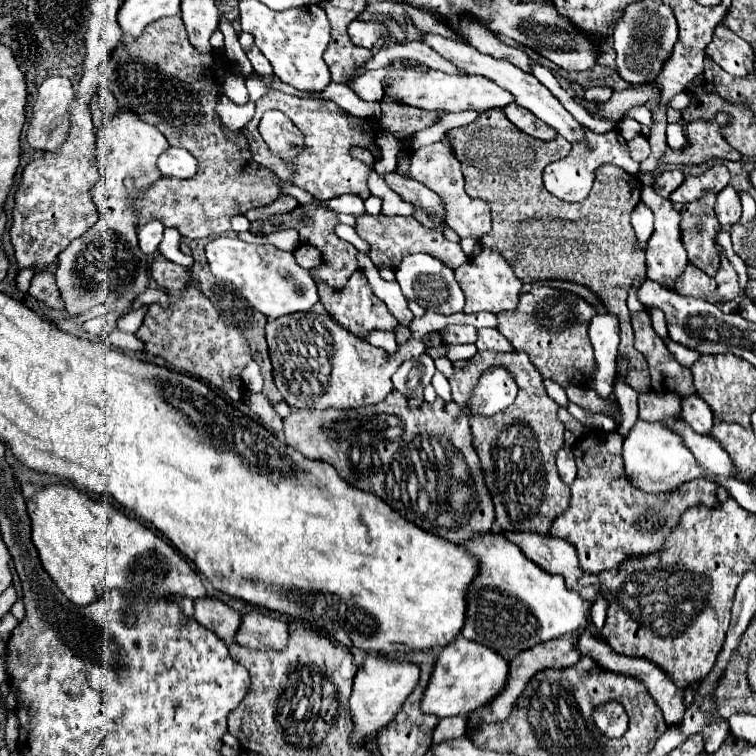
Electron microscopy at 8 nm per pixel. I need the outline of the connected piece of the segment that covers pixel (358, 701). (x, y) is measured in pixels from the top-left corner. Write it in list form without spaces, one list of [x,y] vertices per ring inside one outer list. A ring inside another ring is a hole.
[[[370,651],[354,677],[354,689],[350,695],[350,713],[356,727],[352,741],[360,743],[362,739],[372,739],[384,725],[388,725],[398,713],[404,699],[418,685],[418,677],[420,673],[414,661],[394,661],[392,657]]]

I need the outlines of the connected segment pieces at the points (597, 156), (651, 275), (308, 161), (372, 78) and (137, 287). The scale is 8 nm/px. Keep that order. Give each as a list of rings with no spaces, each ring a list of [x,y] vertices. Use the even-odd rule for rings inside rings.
[[[582,127],[582,129],[586,129],[586,141],[578,141],[578,145],[572,145],[572,151],[570,151],[568,157],[550,163],[543,172],[545,188],[552,195],[556,195],[558,199],[562,199],[562,201],[582,201],[590,193],[590,189],[592,189],[594,171],[600,165],[604,165],[604,163],[618,165],[618,167],[622,167],[630,175],[638,175],[638,171],[640,171],[640,165],[630,159],[628,143],[620,135],[620,131],[612,129],[608,133],[594,133],[588,127]]]
[[[644,187],[642,189],[642,201],[654,211],[654,233],[648,241],[648,249],[646,249],[646,259],[648,259],[648,279],[660,283],[662,287],[668,287],[670,291],[674,291],[674,285],[678,281],[678,277],[684,273],[688,259],[686,259],[686,249],[680,241],[680,213],[672,207],[672,203],[668,199],[662,199],[652,187]]]
[[[270,93],[256,103],[256,115],[242,131],[244,131],[246,139],[250,141],[250,151],[252,151],[252,157],[256,163],[264,165],[272,173],[278,173],[280,179],[292,181],[294,185],[306,189],[316,199],[332,199],[332,197],[340,197],[344,193],[354,193],[354,195],[360,195],[362,199],[368,199],[366,197],[368,165],[352,159],[348,153],[352,145],[368,147],[368,143],[362,139],[362,135],[356,129],[350,127],[350,121],[344,117],[344,111],[336,103],[310,101],[310,99],[300,99],[300,97],[292,97],[292,95],[284,95],[284,93]],[[268,103],[274,103],[274,109],[280,109],[282,113],[286,113],[294,121],[294,125],[298,125],[298,129],[304,133],[302,161],[296,161],[294,169],[286,161],[274,157],[264,141],[258,141],[258,121],[272,107]]]
[[[378,69],[378,71],[368,71],[364,75],[360,75],[350,87],[352,91],[364,99],[364,101],[382,101],[384,97],[384,89],[382,89],[382,79],[384,75],[388,75],[390,69]]]
[[[120,109],[112,119],[104,119],[96,131],[100,179],[92,187],[92,199],[100,211],[100,221],[58,255],[60,265],[56,269],[56,283],[70,317],[78,317],[96,305],[106,305],[110,311],[124,315],[136,297],[148,289],[148,257],[138,245],[138,209],[130,201],[136,201],[132,197],[136,191],[148,189],[154,181],[162,179],[154,161],[166,149],[170,149],[166,137],[126,109]],[[124,179],[132,179],[134,187],[126,189]]]

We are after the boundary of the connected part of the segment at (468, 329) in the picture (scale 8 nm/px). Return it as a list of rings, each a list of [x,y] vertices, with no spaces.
[[[448,325],[440,331],[442,339],[448,343],[474,343],[476,329],[472,325]]]

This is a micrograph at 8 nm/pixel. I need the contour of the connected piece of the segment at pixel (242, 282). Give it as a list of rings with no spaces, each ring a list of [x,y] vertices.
[[[222,235],[206,243],[206,259],[216,279],[230,281],[242,297],[268,319],[278,319],[296,311],[310,311],[318,301],[312,275],[296,263],[292,253],[280,251],[274,245],[252,245],[238,237]]]

